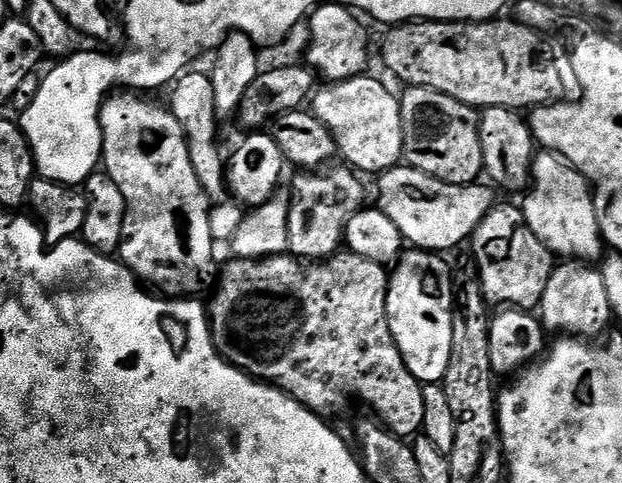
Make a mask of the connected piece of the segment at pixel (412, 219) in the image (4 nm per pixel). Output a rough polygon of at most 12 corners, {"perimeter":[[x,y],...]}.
{"perimeter":[[406,165],[378,179],[378,210],[412,248],[448,253],[494,212],[479,181]]}

